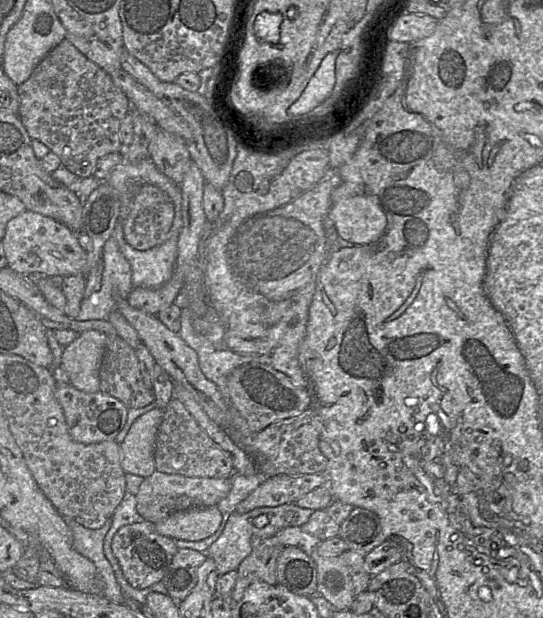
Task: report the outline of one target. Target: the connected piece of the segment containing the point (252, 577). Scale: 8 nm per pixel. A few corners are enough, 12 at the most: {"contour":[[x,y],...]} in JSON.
{"contour":[[272,536],[236,569],[230,594],[239,601],[254,581],[278,584],[276,564],[284,547]]}

